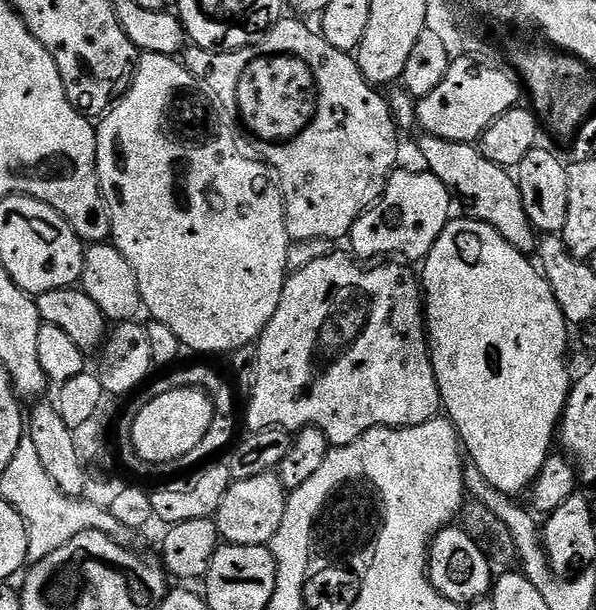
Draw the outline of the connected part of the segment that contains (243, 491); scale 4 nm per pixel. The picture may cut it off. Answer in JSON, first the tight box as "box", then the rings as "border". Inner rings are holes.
{"box":[214,472,288,545],"border":[[[275,472],[254,475],[254,479],[233,481],[214,518],[221,538],[230,545],[268,545],[282,524],[288,493]]]}

